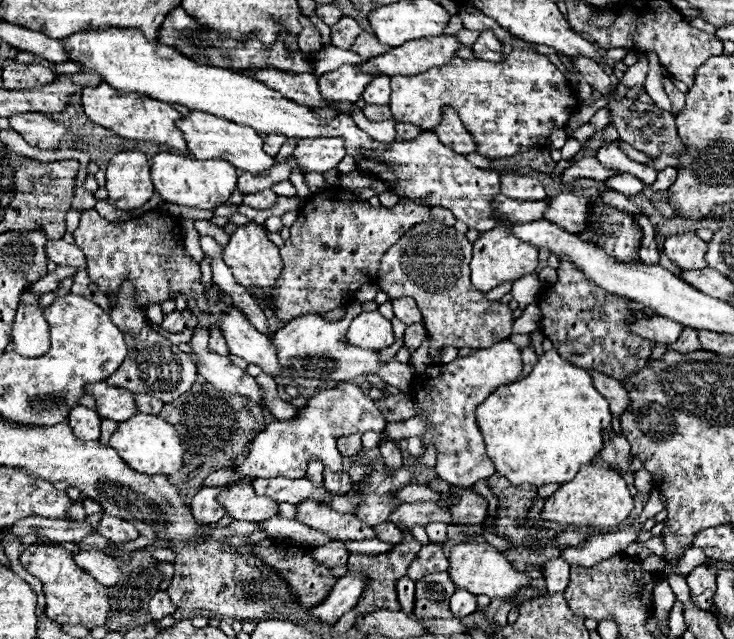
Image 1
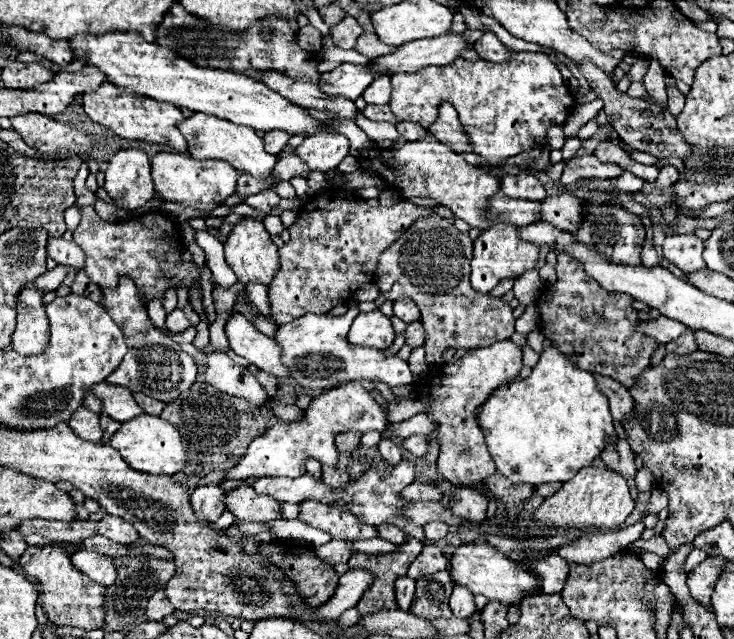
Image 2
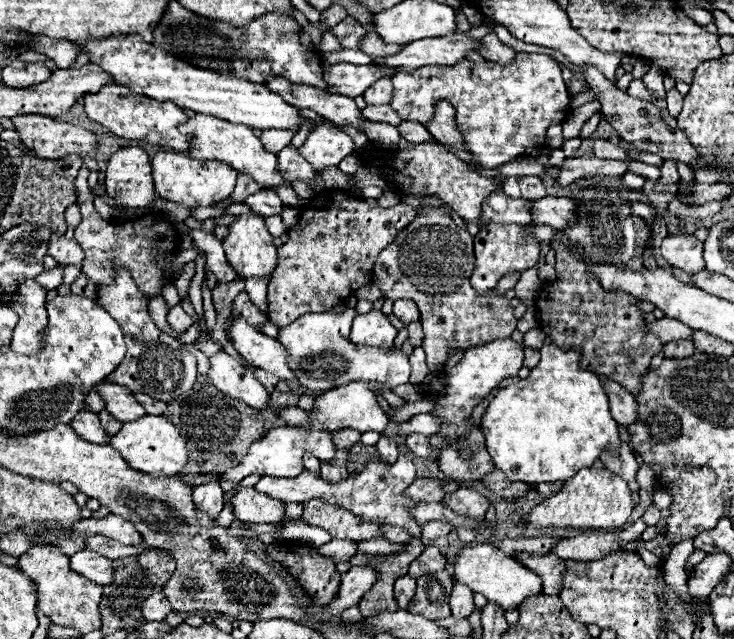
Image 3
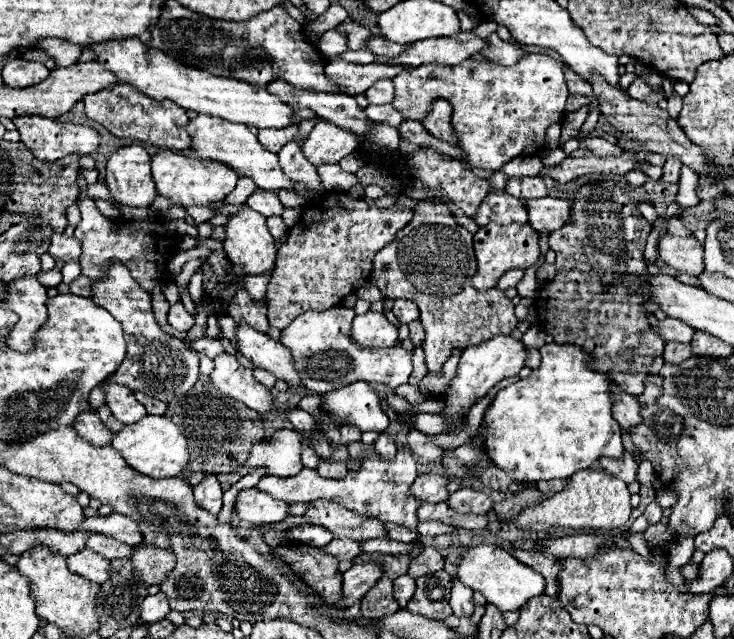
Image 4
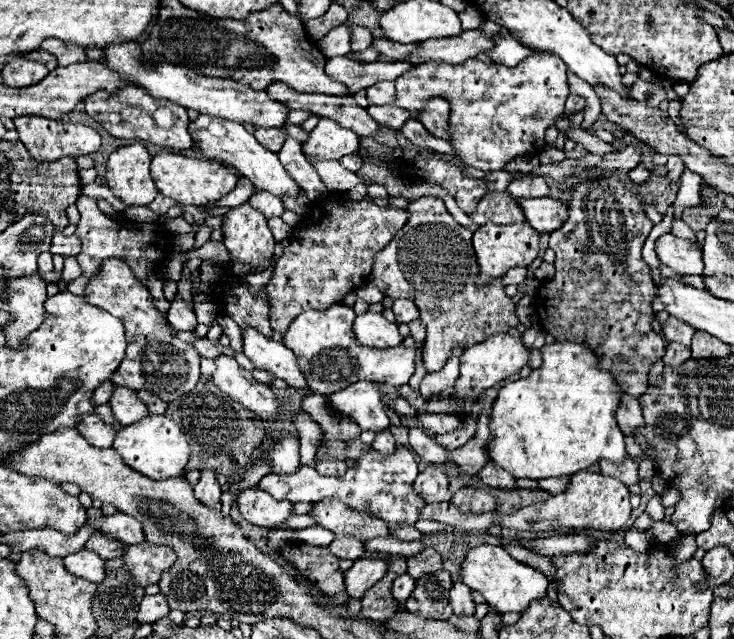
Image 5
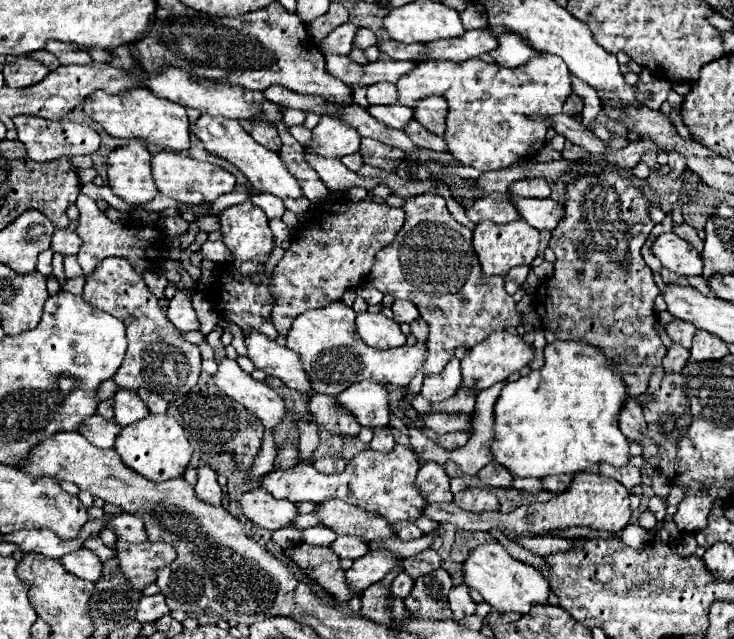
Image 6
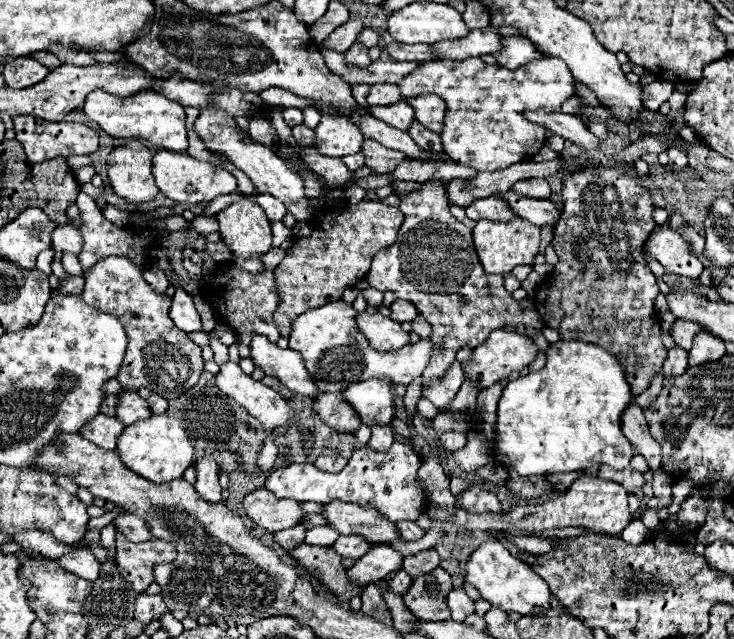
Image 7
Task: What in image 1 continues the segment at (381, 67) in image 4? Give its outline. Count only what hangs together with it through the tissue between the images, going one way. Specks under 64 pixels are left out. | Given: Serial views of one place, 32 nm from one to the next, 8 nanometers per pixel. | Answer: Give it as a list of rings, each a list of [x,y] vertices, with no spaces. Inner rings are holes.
[[[344,64],[344,66],[340,66],[334,72],[328,72],[328,74],[318,76],[318,86],[320,86],[320,94],[328,102],[336,102],[336,100],[356,102],[360,98],[362,90],[366,88],[366,84],[372,78],[374,76],[356,72],[354,66]]]

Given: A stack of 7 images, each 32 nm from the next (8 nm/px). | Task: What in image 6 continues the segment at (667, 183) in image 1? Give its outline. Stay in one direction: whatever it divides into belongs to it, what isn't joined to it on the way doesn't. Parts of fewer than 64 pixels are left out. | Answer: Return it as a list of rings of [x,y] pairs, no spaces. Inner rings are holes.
[[[670,152],[668,156],[670,156],[670,160],[668,160],[668,168],[670,168],[668,176],[670,176],[670,178],[680,178],[680,176],[682,176],[682,172],[686,170],[684,156],[680,156],[678,152]]]

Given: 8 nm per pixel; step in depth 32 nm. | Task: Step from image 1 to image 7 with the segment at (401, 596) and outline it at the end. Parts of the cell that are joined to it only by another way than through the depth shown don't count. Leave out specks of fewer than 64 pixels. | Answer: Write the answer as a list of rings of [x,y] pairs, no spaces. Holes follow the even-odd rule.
[[[398,570],[396,576],[390,580],[390,588],[398,594],[398,596],[404,596],[404,592],[412,586],[412,578],[404,572],[404,570]]]

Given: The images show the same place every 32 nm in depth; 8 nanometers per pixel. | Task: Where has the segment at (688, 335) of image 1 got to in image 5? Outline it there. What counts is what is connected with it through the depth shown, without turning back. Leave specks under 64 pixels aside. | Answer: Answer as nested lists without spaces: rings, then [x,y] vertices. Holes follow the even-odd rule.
[[[668,344],[666,346],[666,354],[662,356],[662,362],[668,364],[668,366],[680,366],[690,356],[692,356],[690,354],[690,348],[684,348],[682,344]]]

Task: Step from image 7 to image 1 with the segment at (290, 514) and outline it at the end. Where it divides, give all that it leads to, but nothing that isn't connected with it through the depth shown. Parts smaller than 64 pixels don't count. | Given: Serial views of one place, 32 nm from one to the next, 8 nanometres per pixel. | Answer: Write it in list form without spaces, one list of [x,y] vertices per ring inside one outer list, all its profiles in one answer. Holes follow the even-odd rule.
[[[246,482],[224,486],[218,500],[234,520],[242,522],[260,522],[278,514],[278,504],[268,496],[256,496],[254,488]]]

